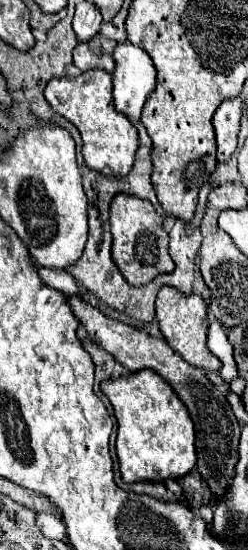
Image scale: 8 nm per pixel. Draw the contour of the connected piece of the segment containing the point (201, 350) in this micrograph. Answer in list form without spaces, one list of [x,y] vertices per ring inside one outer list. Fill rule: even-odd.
[[[163,287],[157,293],[157,321],[161,327],[163,337],[167,339],[167,343],[179,351],[187,361],[191,361],[191,365],[205,369],[205,371],[219,371],[221,369],[221,361],[207,349],[207,305],[201,297],[197,295],[183,295],[177,289],[171,287]]]

